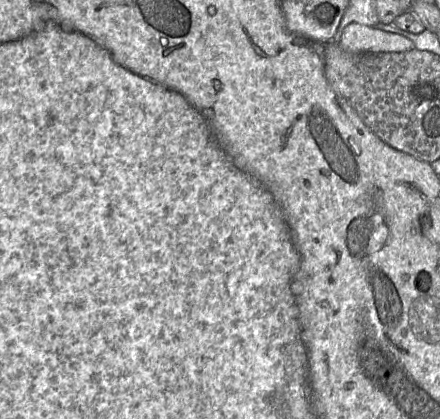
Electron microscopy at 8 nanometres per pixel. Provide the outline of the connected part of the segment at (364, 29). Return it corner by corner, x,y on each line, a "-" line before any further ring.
357,23
349,24
344,29
338,44
344,51
354,54
406,52
415,49
413,42
406,37

